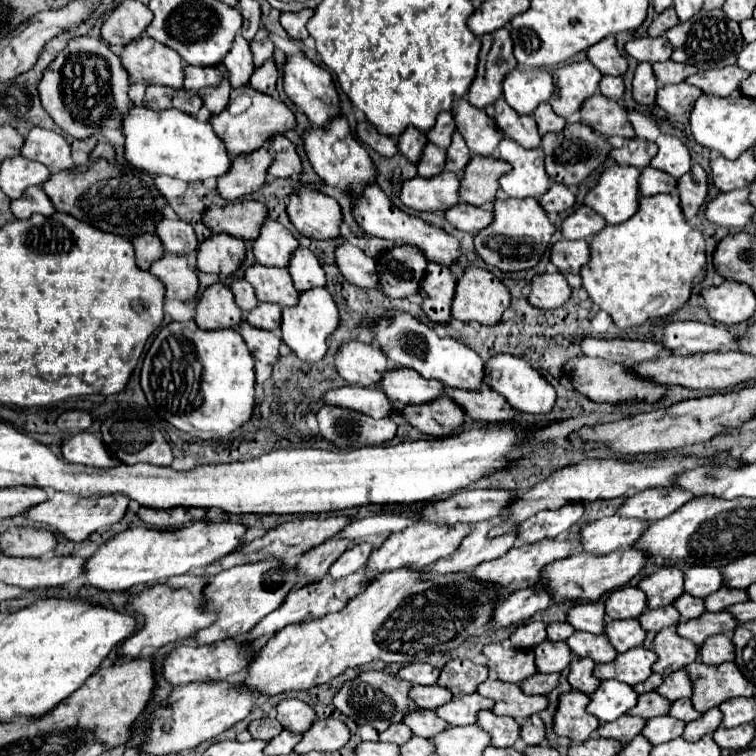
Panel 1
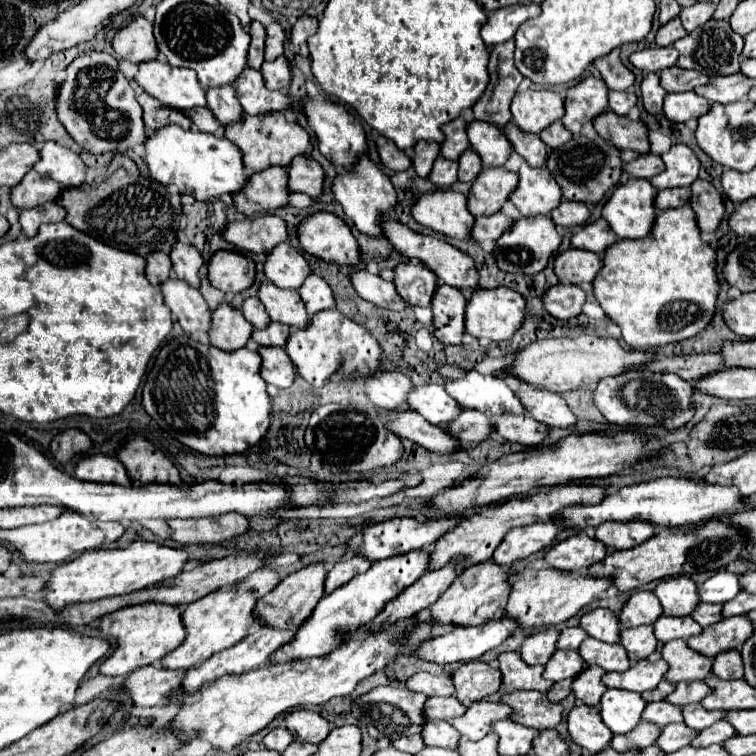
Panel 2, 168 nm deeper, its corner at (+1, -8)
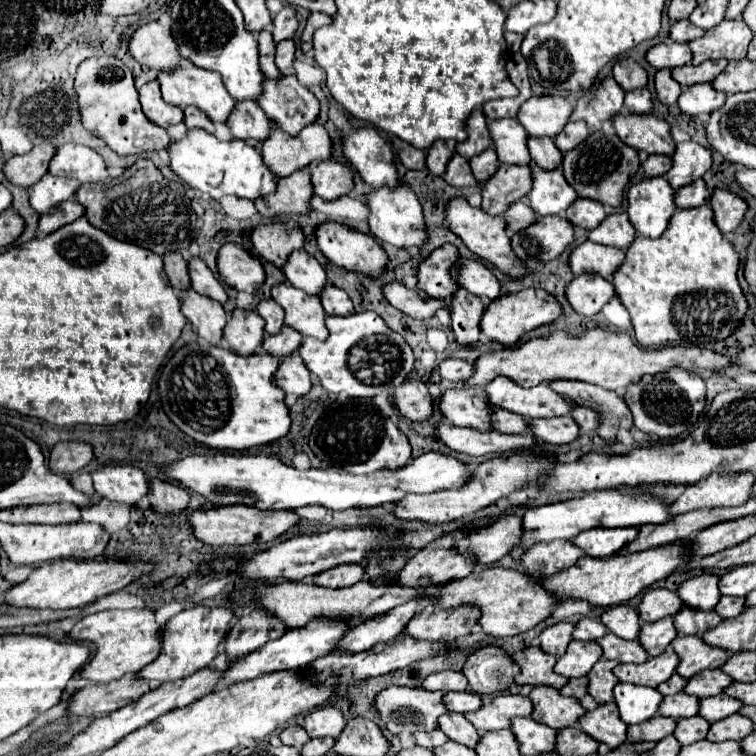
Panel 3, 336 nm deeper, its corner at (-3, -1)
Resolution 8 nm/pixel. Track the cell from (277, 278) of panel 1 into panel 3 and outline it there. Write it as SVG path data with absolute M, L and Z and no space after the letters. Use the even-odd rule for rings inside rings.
M278 284L272 288L272 298L284 308L286 324L290 328L298 330L302 336L312 336L318 340L328 338L328 328L324 324L326 312L316 296L288 284Z

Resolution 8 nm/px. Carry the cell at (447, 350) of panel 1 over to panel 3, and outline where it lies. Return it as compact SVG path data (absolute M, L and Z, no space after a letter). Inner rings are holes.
M496 378L486 386L490 402L498 408L510 410L524 418L554 418L572 412L576 402L568 396L554 392L548 384L522 388L506 378Z

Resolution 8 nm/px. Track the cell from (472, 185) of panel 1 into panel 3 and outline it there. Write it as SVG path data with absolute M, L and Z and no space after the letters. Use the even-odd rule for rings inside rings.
M500 164L498 172L482 186L482 210L486 210L490 216L500 216L512 202L524 198L530 188L530 166Z

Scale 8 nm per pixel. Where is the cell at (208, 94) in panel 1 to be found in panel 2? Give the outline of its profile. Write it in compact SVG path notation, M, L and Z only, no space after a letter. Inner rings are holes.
M194 107L188 111L188 117L194 121L194 127L204 133L216 133L220 123L214 119L214 113L208 107Z

